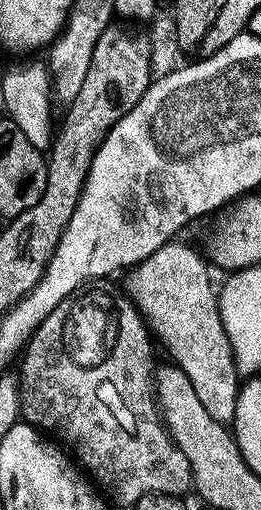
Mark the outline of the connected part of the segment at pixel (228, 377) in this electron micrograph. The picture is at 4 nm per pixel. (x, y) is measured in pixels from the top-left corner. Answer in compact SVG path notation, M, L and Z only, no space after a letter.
M159 245L143 265L129 274L130 282L124 289L145 317L153 336L160 345L162 340L163 347L174 356L173 364L192 379L192 387L196 387L196 395L200 395L208 415L216 423L230 427L236 419L240 374L234 348L224 331L220 297L210 278L211 266L203 254L202 257L186 245Z

